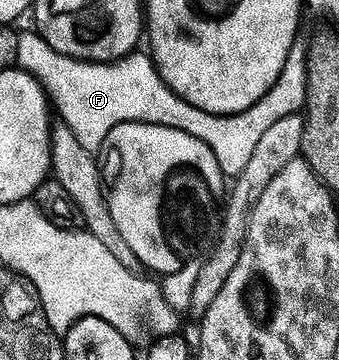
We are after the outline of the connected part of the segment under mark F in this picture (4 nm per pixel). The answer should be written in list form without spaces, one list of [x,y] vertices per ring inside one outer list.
[[[25,32],[19,40],[17,66],[44,86],[56,113],[58,110],[65,117],[62,118],[64,125],[75,132],[75,140],[79,140],[87,152],[100,155],[105,149],[107,136],[111,136],[119,124],[155,124],[163,128],[175,128],[179,132],[187,132],[187,136],[195,136],[195,140],[203,140],[207,148],[215,152],[221,174],[229,177],[229,180],[236,180],[247,168],[259,140],[279,120],[292,114],[300,115],[305,109],[309,60],[304,45],[293,47],[279,80],[269,89],[267,96],[247,108],[247,112],[238,114],[208,114],[203,108],[195,108],[180,98],[163,80],[152,57],[148,53],[141,53],[131,53],[118,62],[81,62],[55,52],[55,48],[51,48],[40,33]]]

